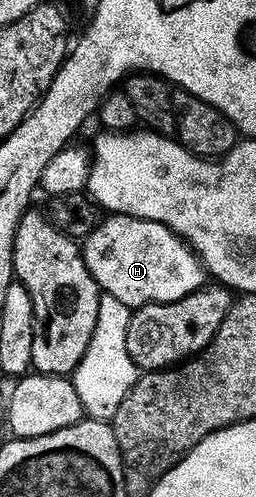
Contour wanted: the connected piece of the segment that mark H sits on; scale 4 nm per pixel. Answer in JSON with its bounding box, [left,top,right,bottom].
[81,213,206,311]

